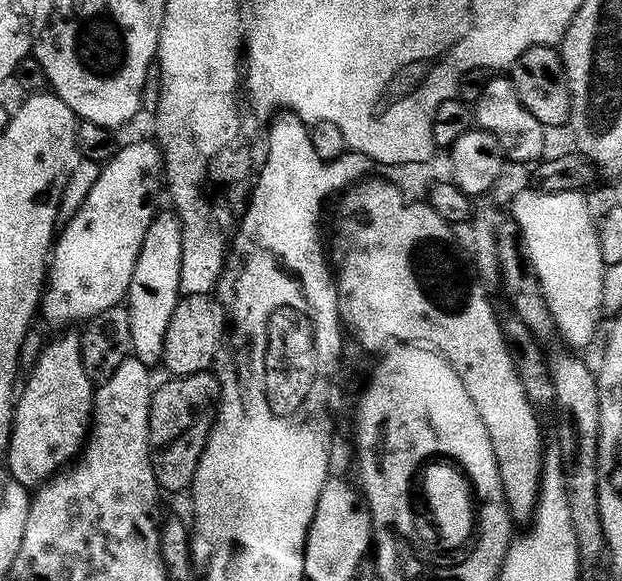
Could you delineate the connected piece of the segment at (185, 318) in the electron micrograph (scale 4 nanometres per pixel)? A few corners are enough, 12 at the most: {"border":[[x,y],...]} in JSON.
{"border":[[183,296],[168,323],[171,378],[211,372],[227,333],[218,299]]}

